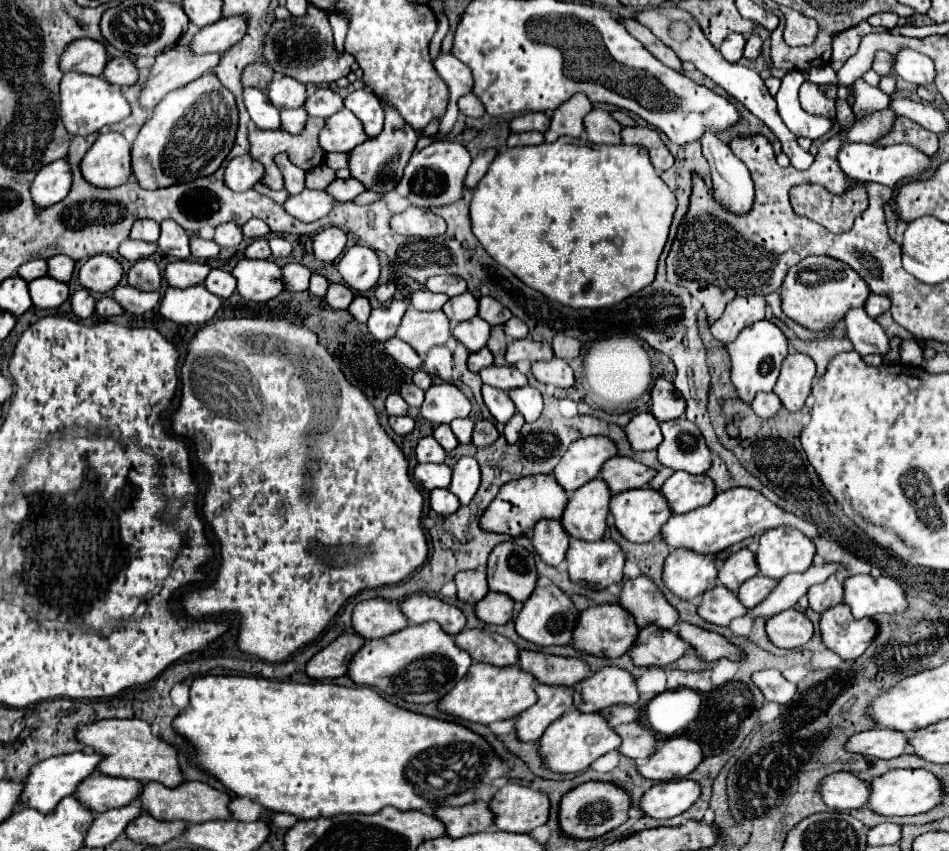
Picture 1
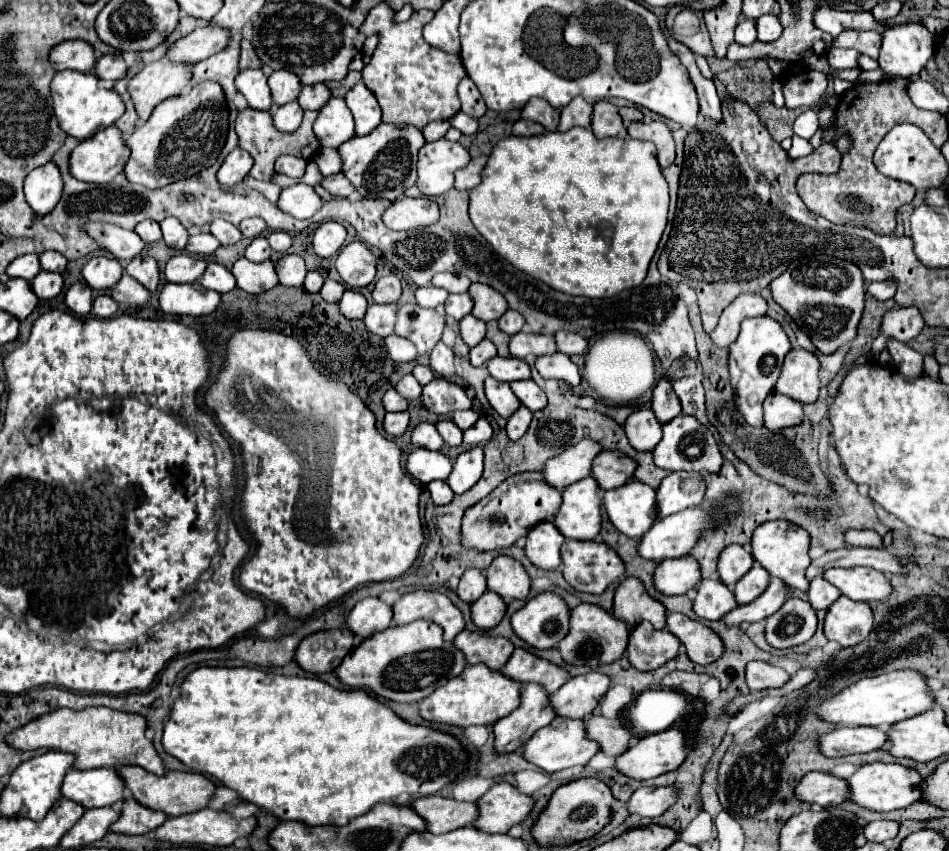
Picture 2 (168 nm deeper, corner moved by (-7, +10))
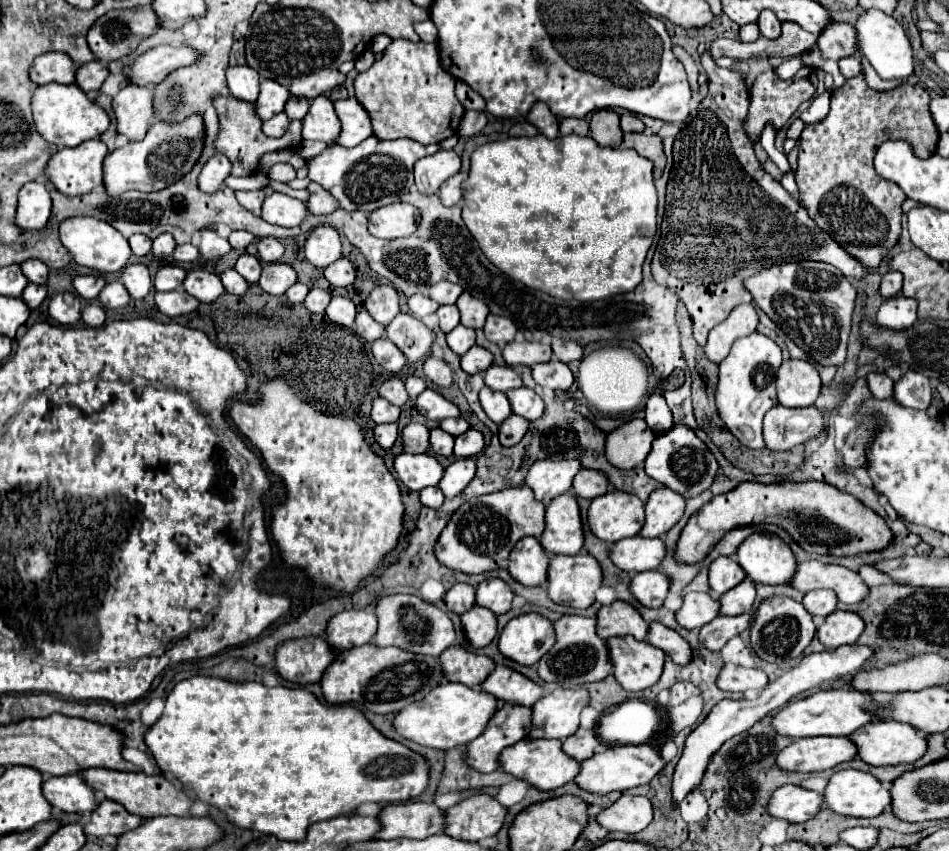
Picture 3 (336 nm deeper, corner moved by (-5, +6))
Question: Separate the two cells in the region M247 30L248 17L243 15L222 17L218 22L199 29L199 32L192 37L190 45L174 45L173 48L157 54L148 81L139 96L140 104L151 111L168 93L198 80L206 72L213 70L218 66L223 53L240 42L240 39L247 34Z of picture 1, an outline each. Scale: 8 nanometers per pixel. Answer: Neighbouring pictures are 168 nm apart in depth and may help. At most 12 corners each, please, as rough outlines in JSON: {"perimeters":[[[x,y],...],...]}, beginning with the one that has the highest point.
{"perimeters":[[[222,17],[190,41],[196,54],[224,53],[247,34],[248,17]],[[174,45],[155,56],[139,101],[151,111],[168,93],[218,66],[223,53]]]}

